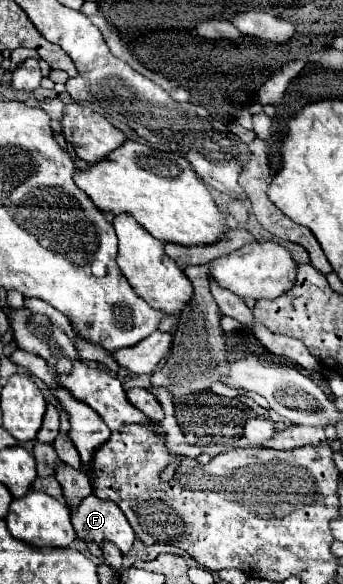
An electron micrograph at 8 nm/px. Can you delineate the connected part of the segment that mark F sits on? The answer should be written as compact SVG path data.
M95 494L83 498L79 506L73 506L71 522L77 538L85 544L103 546L105 542L111 542L121 554L127 554L135 542L135 532L121 508L111 500L97 498Z

